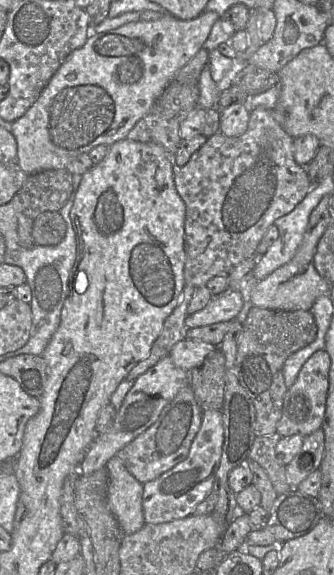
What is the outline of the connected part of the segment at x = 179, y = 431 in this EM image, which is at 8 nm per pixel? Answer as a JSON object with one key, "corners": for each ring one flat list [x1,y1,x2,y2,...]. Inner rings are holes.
{"corners":[[188,384,162,409,156,421,116,456,139,482,144,484,152,481,187,458,191,444,201,427,202,416,203,410]]}

